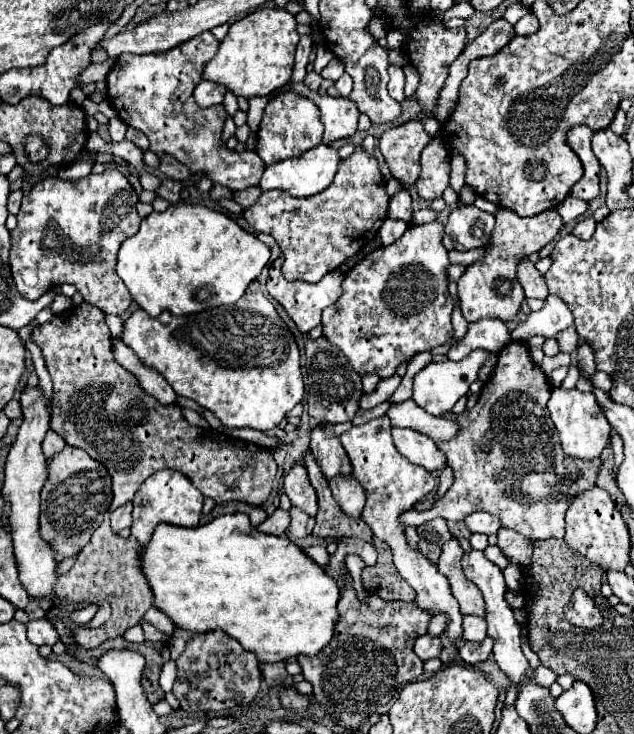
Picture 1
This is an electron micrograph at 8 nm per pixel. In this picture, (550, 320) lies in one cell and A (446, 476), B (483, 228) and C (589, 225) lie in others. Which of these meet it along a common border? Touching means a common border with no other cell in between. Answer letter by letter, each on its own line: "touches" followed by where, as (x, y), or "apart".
A: apart
B: apart
C: apart

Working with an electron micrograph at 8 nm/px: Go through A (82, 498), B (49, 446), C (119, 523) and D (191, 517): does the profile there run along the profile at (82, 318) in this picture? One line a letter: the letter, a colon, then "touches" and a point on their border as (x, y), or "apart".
A: touches (102, 464)
B: touches (60, 434)
C: touches (120, 505)
D: touches (176, 470)

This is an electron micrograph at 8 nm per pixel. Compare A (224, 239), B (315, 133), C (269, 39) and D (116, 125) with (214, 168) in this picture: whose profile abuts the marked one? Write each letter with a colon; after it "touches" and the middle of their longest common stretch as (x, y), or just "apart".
A: apart
B: touches (261, 158)
C: touches (209, 60)
D: touches (122, 120)

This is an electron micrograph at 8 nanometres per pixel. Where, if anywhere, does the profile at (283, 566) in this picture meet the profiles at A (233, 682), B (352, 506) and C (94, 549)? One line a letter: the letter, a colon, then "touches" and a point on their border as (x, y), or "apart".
A: touches (234, 638)
B: apart
C: touches (144, 576)

